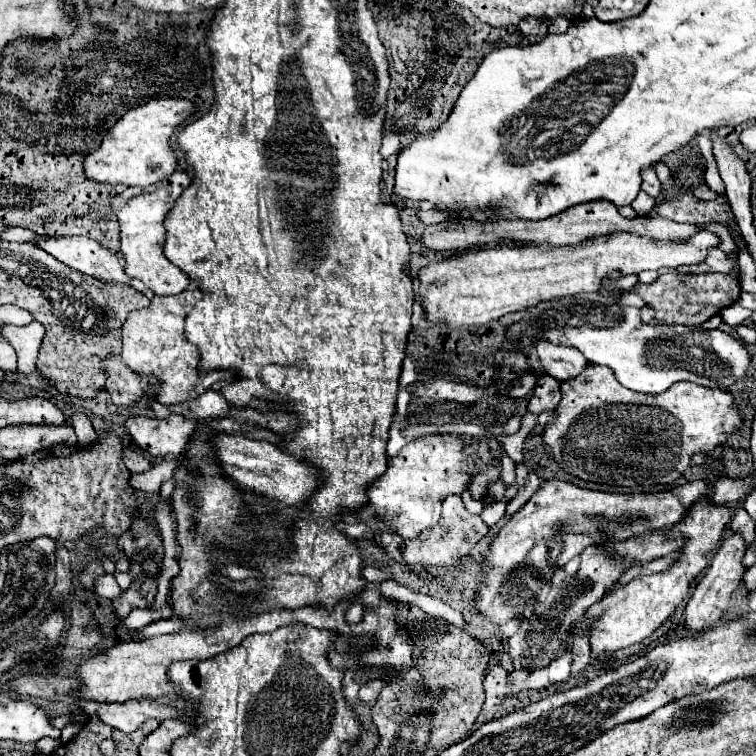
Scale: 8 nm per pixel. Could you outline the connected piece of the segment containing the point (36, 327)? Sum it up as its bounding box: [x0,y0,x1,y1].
[2,321,44,375]

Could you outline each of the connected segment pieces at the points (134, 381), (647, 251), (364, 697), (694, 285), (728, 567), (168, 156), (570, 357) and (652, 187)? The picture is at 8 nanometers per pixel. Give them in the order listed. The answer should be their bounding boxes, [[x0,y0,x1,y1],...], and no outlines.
[[100,353,144,407],[412,229,720,329],[358,679,388,705],[634,273,740,325],[684,533,746,635],[84,97,196,187],[536,341,588,381],[642,169,660,197]]

